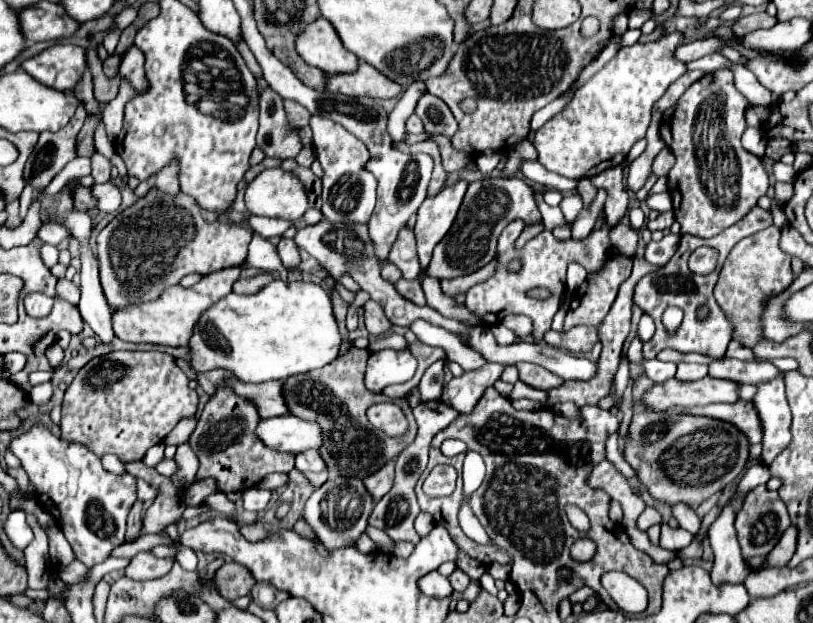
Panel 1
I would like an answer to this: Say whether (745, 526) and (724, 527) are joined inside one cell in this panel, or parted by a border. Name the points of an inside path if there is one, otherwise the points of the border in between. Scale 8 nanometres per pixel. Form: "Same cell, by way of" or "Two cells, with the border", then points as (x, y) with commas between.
Two cells, with the border (737, 513), (735, 519), (737, 539), (741, 546), (742, 556), (747, 561)

